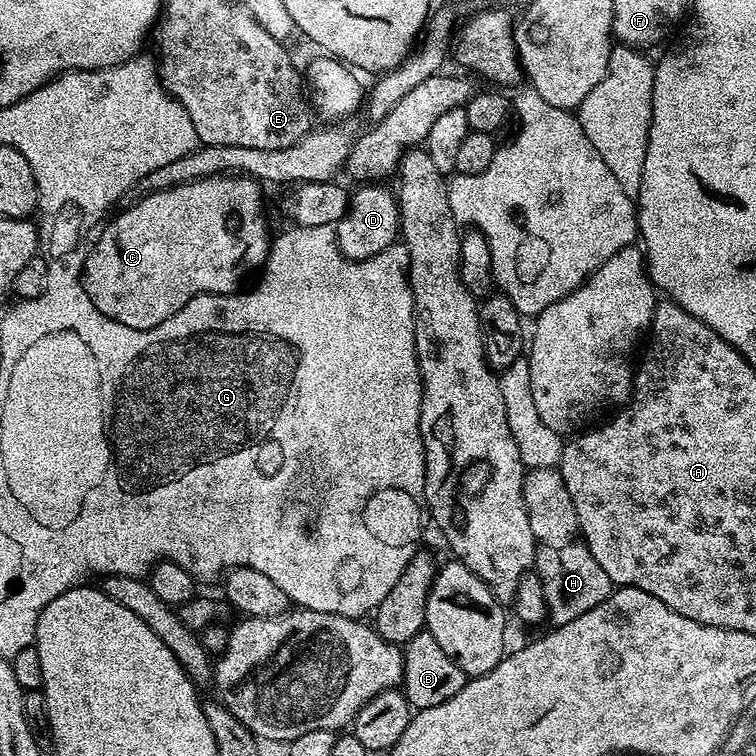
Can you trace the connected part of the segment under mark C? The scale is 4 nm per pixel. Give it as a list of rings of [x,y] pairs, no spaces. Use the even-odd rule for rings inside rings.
[[[207,176],[182,186],[149,192],[127,205],[123,209],[125,212],[117,211],[99,229],[96,245],[87,249],[84,258],[82,279],[90,302],[94,302],[106,318],[114,318],[122,322],[122,326],[150,330],[178,314],[178,310],[196,296],[226,296],[237,291],[243,285],[240,283],[244,275],[255,268],[257,271],[268,258],[270,235],[260,188],[261,185],[251,176]]]

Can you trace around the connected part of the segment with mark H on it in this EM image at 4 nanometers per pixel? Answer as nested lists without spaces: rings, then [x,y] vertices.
[[[573,542],[561,548],[541,547],[536,553],[535,575],[540,577],[540,585],[548,603],[548,615],[553,625],[569,624],[574,618],[594,610],[611,596],[614,591],[612,579],[594,562],[594,554],[583,543]]]

